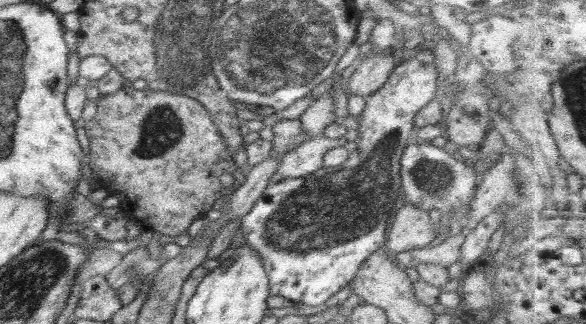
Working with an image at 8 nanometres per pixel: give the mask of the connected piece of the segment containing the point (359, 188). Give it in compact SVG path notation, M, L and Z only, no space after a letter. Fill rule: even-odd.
M424 45L414 57L405 59L395 66L386 83L372 95L365 98L365 107L355 139L358 148L348 156L339 169L322 167L317 173L296 179L284 178L280 182L270 183L264 194L254 203L254 207L239 219L243 237L252 251L260 255L260 261L268 275L269 292L293 301L302 308L324 305L332 295L349 285L356 277L358 267L386 243L386 227L392 219L390 213L396 209L396 201L402 195L400 185L400 159L404 149L410 145L408 140L414 135L414 117L420 108L435 98L436 65L434 65L434 48L427 49ZM294 251L316 259L322 255L332 259L332 269L294 269Z

